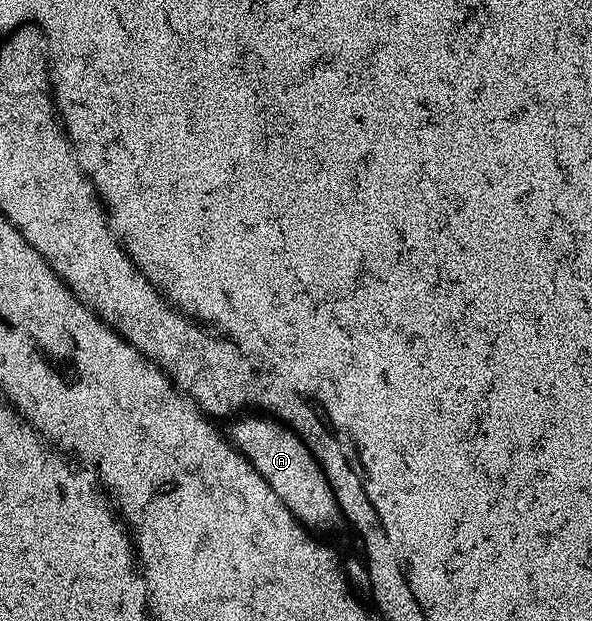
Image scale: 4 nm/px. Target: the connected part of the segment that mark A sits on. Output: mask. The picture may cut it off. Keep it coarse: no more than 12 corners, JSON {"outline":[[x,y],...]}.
{"outline":[[266,414],[231,424],[231,443],[310,530],[338,503],[293,430]]}

